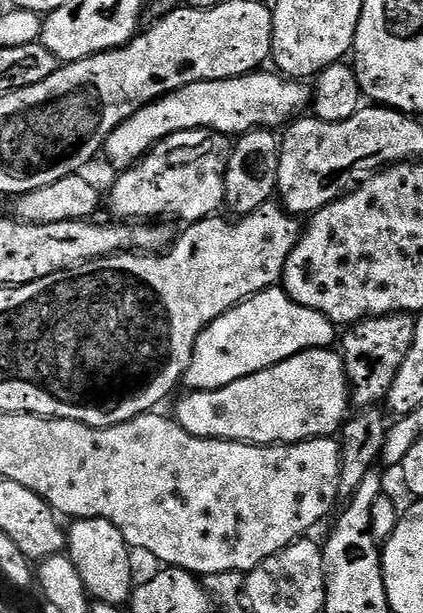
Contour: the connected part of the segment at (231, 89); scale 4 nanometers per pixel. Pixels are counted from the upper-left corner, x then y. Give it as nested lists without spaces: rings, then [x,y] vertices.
[[[262,69],[238,79],[183,85],[183,89],[164,95],[162,99],[139,109],[139,113],[127,117],[123,125],[114,129],[105,142],[104,158],[109,158],[114,172],[120,173],[134,167],[154,145],[175,133],[204,129],[217,131],[220,135],[240,137],[249,131],[284,128],[304,112],[301,111],[304,107],[306,110],[310,106],[311,87],[308,82],[270,71]]]

